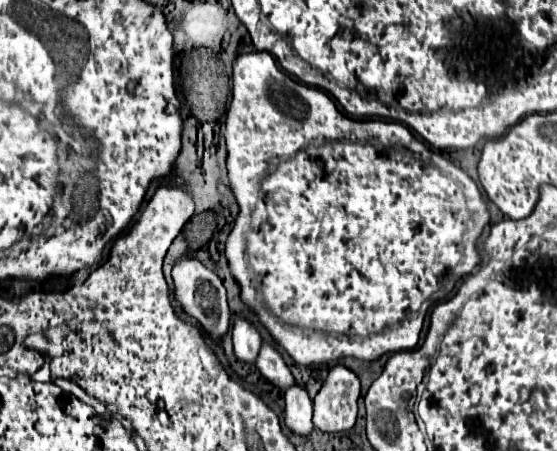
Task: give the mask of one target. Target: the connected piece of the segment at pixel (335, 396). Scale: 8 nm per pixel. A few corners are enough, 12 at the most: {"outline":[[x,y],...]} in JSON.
{"outline":[[336,364],[314,398],[314,426],[344,432],[356,424],[361,384]]}

